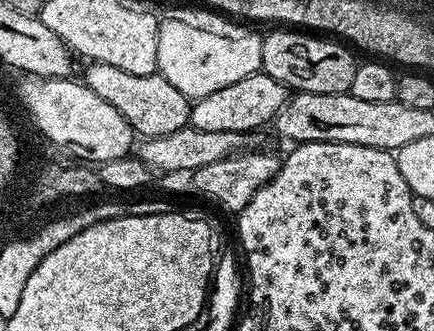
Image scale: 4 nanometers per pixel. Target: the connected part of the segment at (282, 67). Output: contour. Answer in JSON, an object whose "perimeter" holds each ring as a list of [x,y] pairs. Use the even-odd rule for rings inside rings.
{"perimeter":[[[293,27],[274,29],[274,33],[266,32],[261,38],[261,69],[271,79],[302,93],[348,93],[359,64],[348,44]]]}

